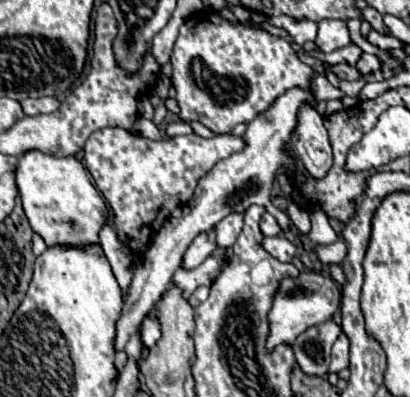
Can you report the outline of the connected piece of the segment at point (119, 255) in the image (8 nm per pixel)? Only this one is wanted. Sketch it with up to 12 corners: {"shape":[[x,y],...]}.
{"shape":[[108,224],[100,244],[120,288],[126,292],[136,258],[116,240]]}

